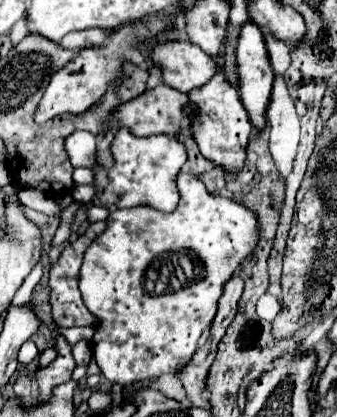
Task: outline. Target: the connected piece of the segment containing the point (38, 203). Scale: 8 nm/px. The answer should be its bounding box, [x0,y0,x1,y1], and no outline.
[19,190,59,214]

